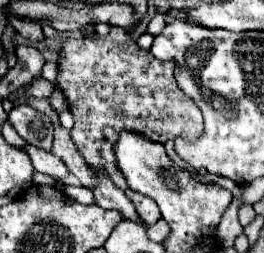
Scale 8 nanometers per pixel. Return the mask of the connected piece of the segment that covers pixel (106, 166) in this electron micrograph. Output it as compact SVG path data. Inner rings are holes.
M113 27L107 37L93 35L87 39L65 39L61 51L65 53L65 59L59 63L57 81L75 119L71 139L77 151L91 169L103 169L107 177L111 177L111 181L133 201L143 223L159 221L161 211L157 203L131 191L123 173L119 173L113 153L115 141L121 131L139 133L161 145L177 137L197 141L197 137L203 135L201 109L177 87L173 77L175 65L171 61L155 59L151 51L143 51L137 41L129 37L129 29Z

